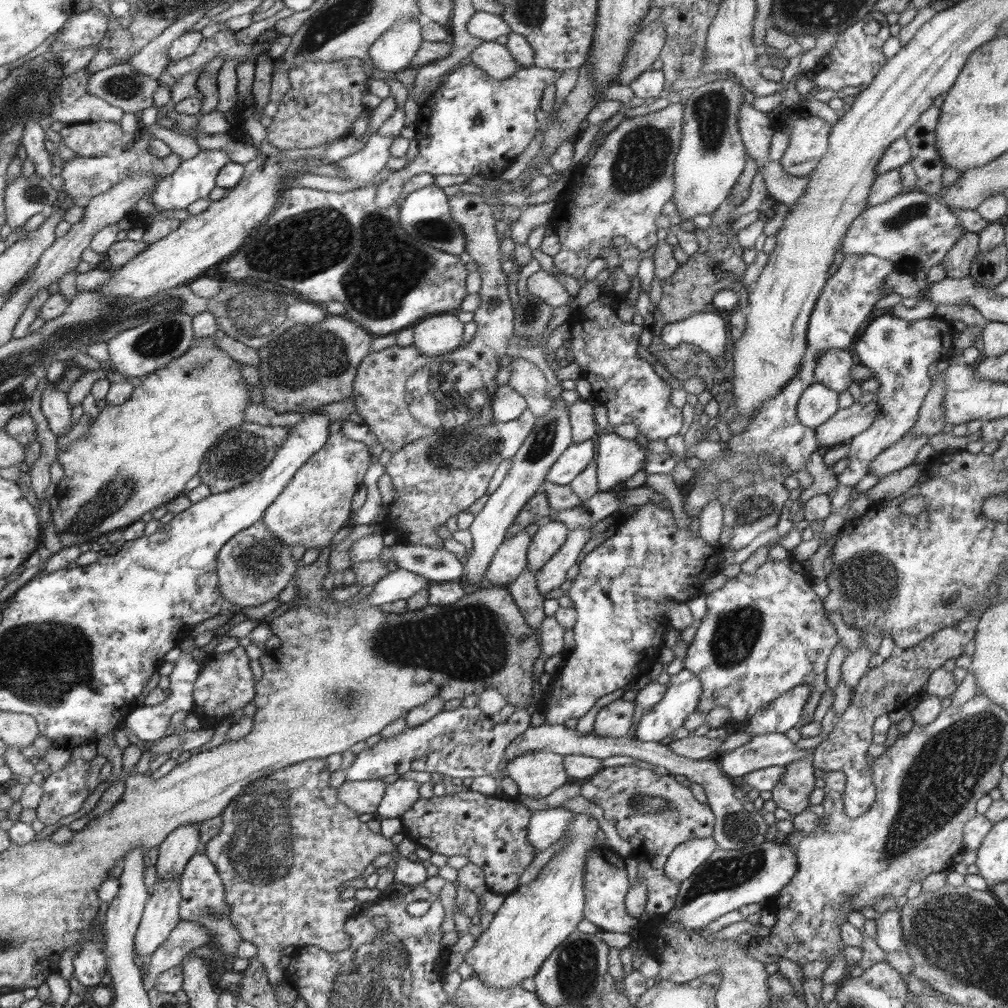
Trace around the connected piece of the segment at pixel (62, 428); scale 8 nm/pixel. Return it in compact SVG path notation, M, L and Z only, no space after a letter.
M50 382L41 394L41 409L47 418L49 429L55 434L66 434L72 427L72 407L67 393L58 390Z

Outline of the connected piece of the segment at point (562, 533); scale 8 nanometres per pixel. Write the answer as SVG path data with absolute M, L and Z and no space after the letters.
M550 518L539 525L540 528L531 538L527 551L527 568L534 575L544 568L546 561L550 561L559 548L564 546L569 531L565 524Z

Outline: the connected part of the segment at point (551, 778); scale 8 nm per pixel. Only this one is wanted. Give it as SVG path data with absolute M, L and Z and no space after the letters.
M530 751L512 757L505 770L519 786L520 794L531 798L548 796L568 782L564 757L552 751Z

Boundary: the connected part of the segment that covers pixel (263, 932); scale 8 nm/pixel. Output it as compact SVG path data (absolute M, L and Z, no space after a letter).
M326 759L307 760L296 764L296 774L260 777L248 783L223 810L220 832L206 843L205 855L216 865L223 877L227 900L231 906L229 916L244 940L257 946L255 957L265 968L269 983L274 986L285 979L284 970L278 965L285 948L297 949L316 946L325 952L342 952L351 946L351 934L345 929L354 915L355 897L342 900L342 884L360 874L380 854L392 854L396 863L396 881L410 886L422 885L428 878L421 863L400 857L397 847L382 834L373 833L358 820L358 811L340 800L339 790L330 786L332 772L326 768Z

